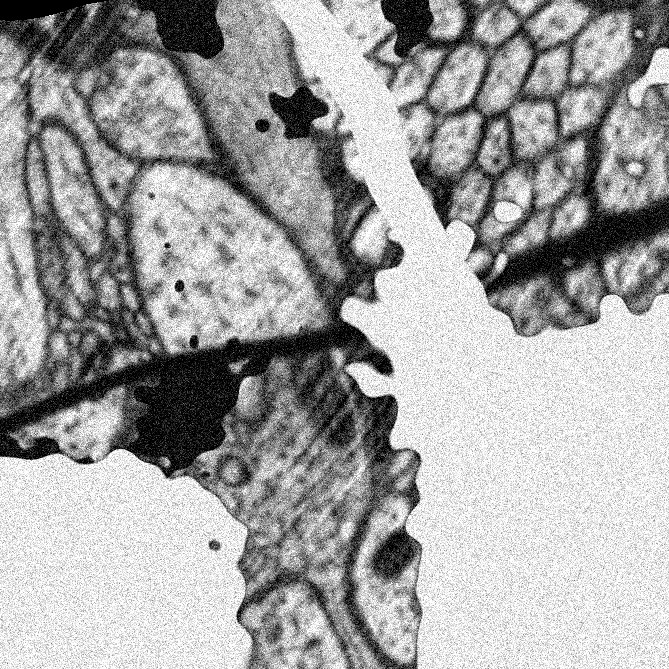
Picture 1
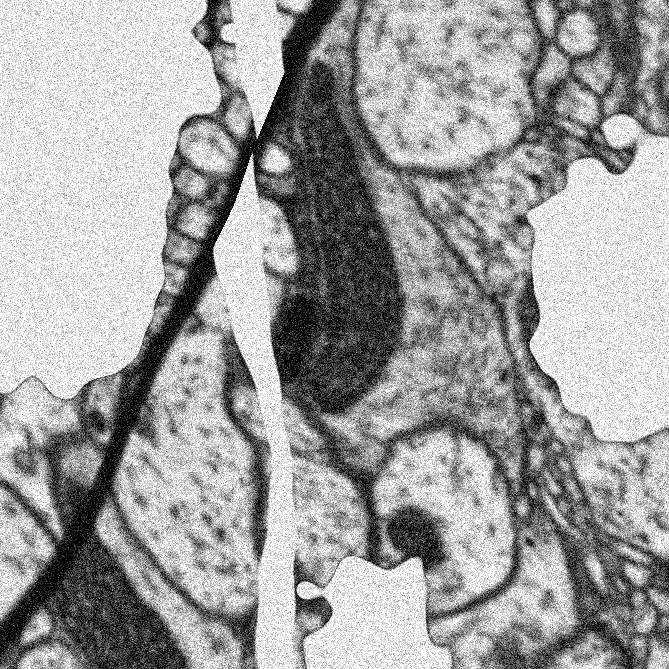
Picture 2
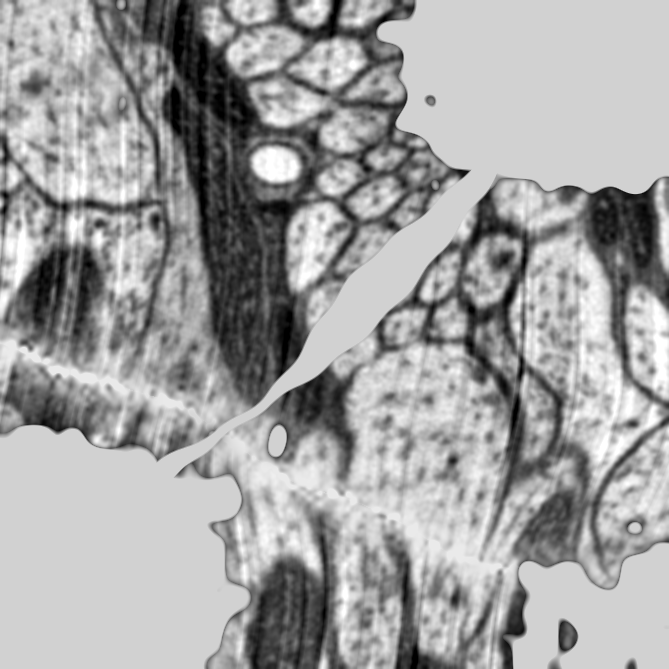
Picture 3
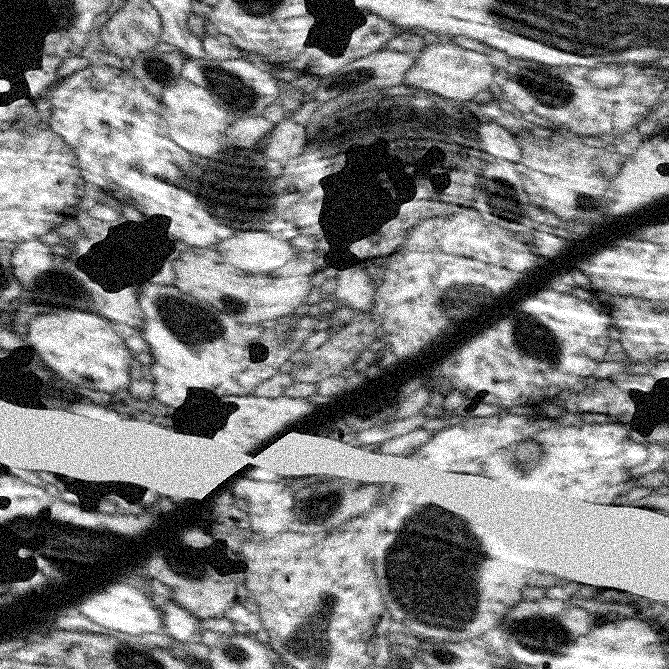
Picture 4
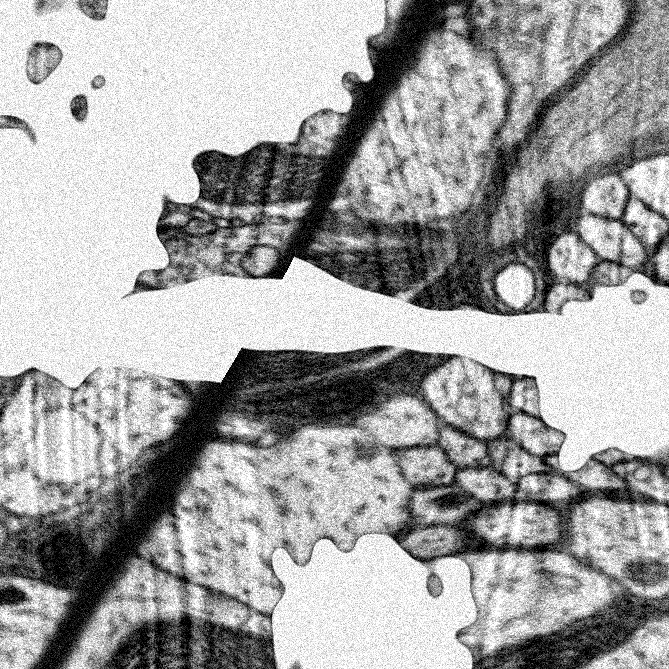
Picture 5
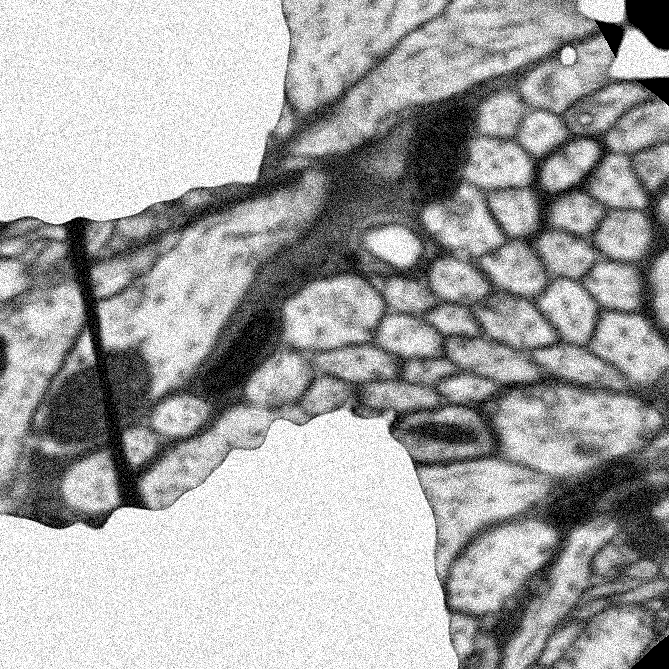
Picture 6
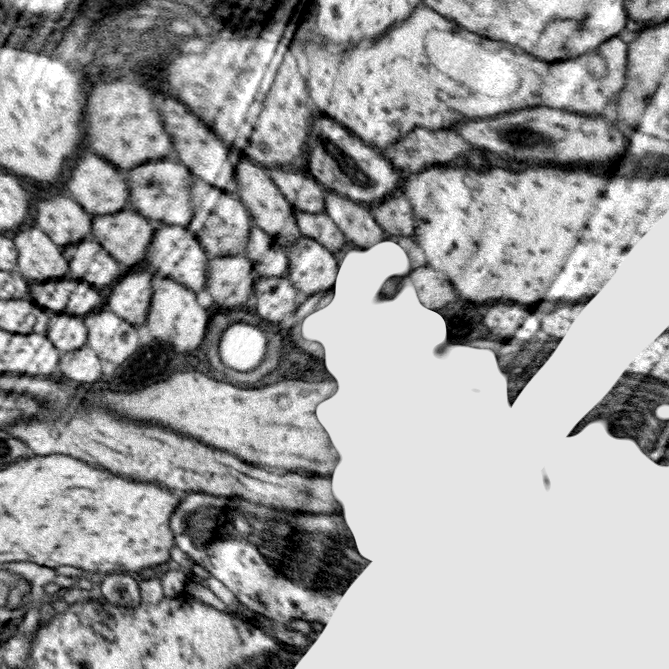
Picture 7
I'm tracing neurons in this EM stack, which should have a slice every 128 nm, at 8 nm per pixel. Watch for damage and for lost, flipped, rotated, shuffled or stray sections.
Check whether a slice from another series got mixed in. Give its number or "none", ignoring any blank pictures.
4

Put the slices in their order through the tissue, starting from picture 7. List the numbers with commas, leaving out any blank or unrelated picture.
7, 6, 3, 2, 5, 1

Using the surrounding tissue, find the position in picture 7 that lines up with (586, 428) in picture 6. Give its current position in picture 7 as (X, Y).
(226, 76)

